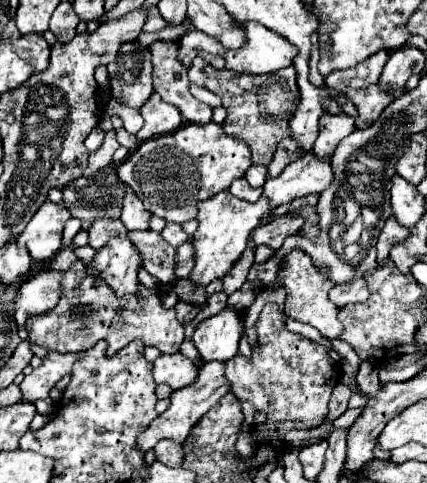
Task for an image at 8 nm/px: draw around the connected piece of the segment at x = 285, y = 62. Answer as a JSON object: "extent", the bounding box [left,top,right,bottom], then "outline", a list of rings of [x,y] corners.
{"extent":[227,22,297,74],"outline":[[[245,22],[247,42],[239,50],[227,50],[227,70],[235,70],[239,74],[269,74],[293,64],[297,56],[297,48],[265,28],[263,24]]]}

